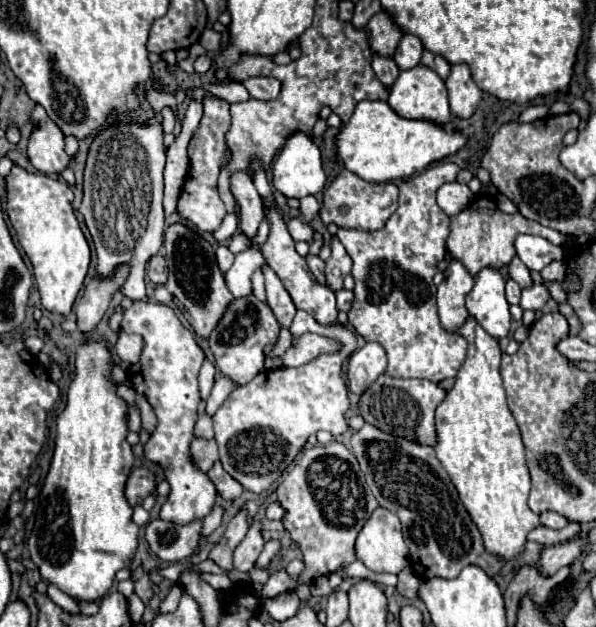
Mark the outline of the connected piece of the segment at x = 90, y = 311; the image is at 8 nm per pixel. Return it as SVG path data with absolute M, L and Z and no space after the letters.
M119 266L117 274L111 280L99 280L93 278L93 282L85 288L83 296L75 304L77 314L77 332L81 334L93 334L99 320L109 308L111 296L121 288L125 274L129 274L129 266Z

